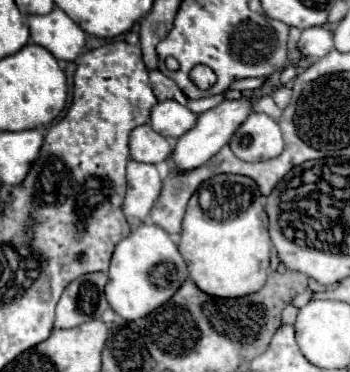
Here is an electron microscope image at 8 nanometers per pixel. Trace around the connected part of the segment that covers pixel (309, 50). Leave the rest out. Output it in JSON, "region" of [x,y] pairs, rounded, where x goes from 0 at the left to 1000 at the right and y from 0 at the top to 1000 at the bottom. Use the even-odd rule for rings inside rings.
{"region":[[[886,73],[886,78],[869,78],[863,83],[863,99],[851,110],[851,137],[869,153],[886,153],[886,159],[926,153],[949,126],[954,126],[949,89],[931,73]]]}

